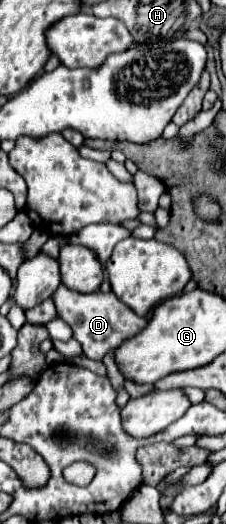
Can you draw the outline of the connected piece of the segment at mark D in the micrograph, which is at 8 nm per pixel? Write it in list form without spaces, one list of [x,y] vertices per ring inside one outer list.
[[[59,285],[59,289],[51,295],[51,299],[57,307],[57,315],[71,325],[73,337],[81,343],[83,353],[95,361],[103,359],[103,355],[109,349],[115,349],[129,337],[137,335],[147,325],[145,317],[139,317],[137,313],[133,313],[113,293],[101,293],[101,291],[77,293],[77,291],[67,289],[65,285]]]

